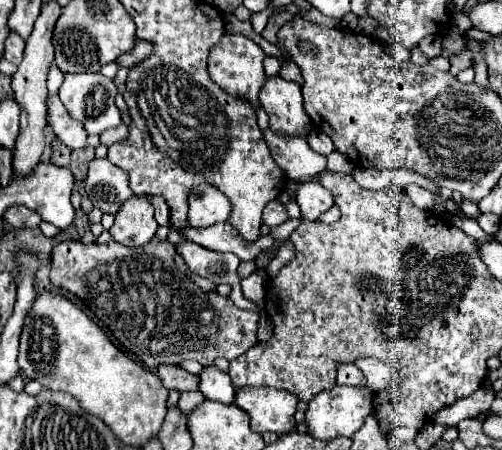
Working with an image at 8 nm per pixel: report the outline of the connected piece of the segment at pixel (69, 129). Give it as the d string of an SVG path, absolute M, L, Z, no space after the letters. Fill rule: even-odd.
M57 96L47 98L47 120L55 132L55 136L69 148L79 150L87 144L87 132L83 130L83 124L73 120L61 100Z

